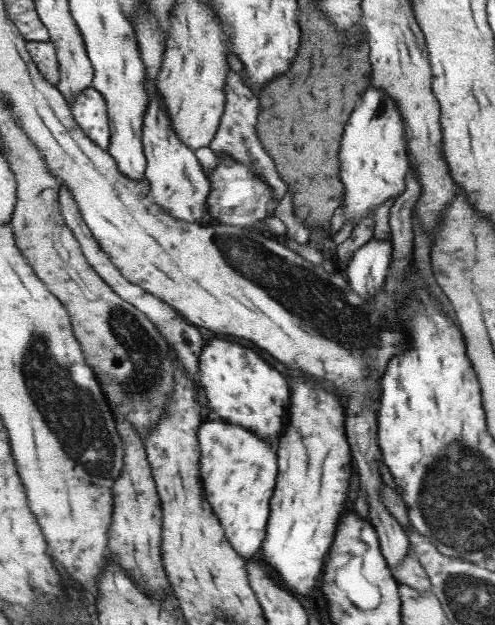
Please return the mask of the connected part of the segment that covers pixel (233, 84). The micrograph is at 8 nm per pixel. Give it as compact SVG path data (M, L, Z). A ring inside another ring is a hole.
M231 71L228 77L227 110L222 117L222 122L220 122L218 132L216 132L216 138L212 141L210 148L217 155L226 153L226 155L232 155L234 159L238 159L238 161L242 161L242 163L254 165L258 177L264 179L268 185L272 186L272 191L274 191L274 200L272 200L274 204L272 204L272 206L276 208L279 200L282 200L284 194L289 191L289 185L286 184L282 177L282 173L279 170L278 163L275 161L274 156L268 154L268 151L264 149L263 142L260 141L260 94L255 93L252 88L244 85L240 74Z

